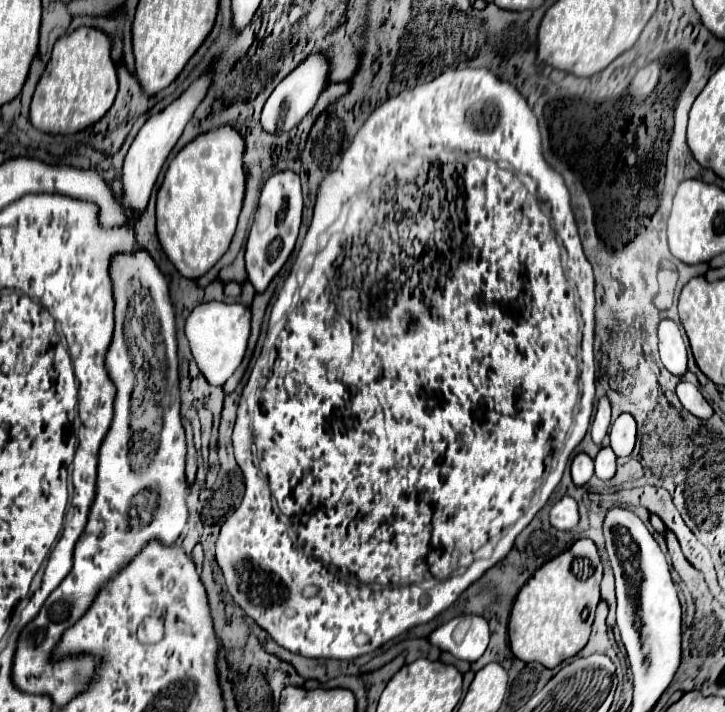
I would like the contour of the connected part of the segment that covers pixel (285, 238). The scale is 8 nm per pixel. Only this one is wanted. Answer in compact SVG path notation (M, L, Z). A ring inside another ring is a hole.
M276 171L262 187L258 211L254 217L254 225L250 229L248 241L246 241L246 271L248 271L248 281L254 285L258 293L262 293L274 275L282 269L286 259L290 257L298 229L300 229L300 219L302 219L302 185L300 177L294 171ZM284 209L284 221L278 223L278 213Z

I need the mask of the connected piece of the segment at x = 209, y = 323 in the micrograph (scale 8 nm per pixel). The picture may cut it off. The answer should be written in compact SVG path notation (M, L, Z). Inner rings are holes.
M208 301L198 305L186 319L186 337L190 341L192 355L210 385L224 385L242 363L250 337L250 307L242 303Z

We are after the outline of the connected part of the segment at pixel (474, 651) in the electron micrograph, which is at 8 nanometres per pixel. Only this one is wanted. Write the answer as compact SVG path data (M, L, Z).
M478 615L458 616L432 631L428 637L428 641L440 651L448 651L456 659L470 663L478 661L484 655L488 639L490 639L488 621Z

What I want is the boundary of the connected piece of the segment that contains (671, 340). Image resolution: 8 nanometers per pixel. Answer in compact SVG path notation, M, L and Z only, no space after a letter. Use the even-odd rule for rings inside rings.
M670 319L660 321L658 339L660 339L660 359L664 367L672 375L682 377L688 371L688 351L678 325Z

